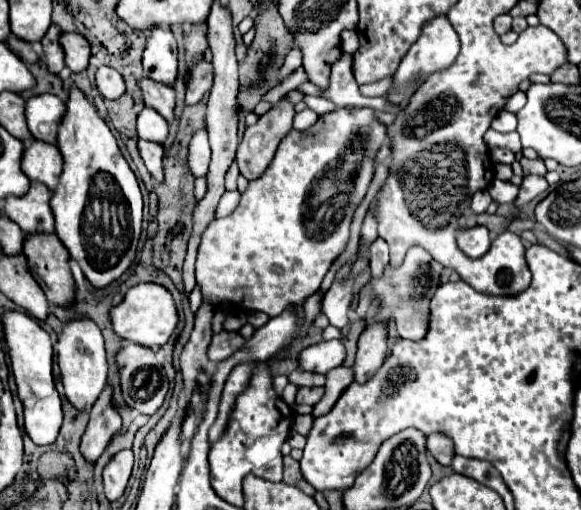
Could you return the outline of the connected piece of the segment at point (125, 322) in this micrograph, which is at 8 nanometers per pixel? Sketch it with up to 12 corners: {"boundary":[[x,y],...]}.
{"boundary":[[141,283],[111,309],[121,339],[165,345],[177,309],[165,287]]}

